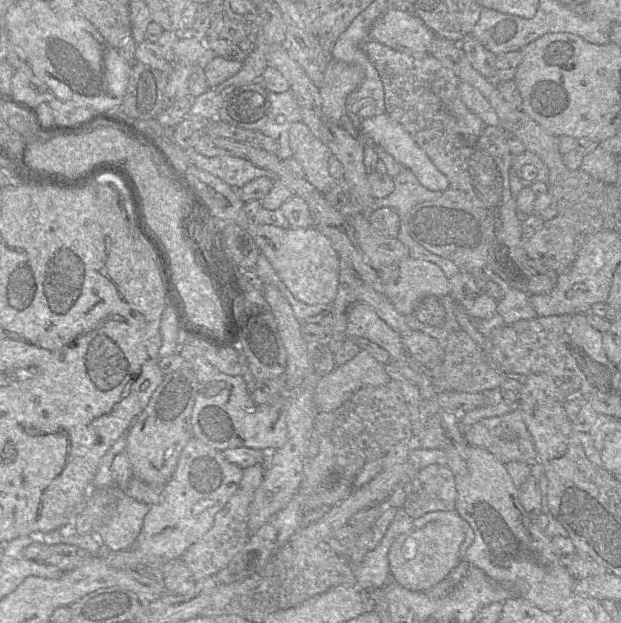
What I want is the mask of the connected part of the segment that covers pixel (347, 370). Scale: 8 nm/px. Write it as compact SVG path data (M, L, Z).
M360 352L347 363L335 366L328 374L319 378L314 403L319 412L331 412L339 408L358 389L365 386L381 386L391 377L385 364L377 361L369 352Z

